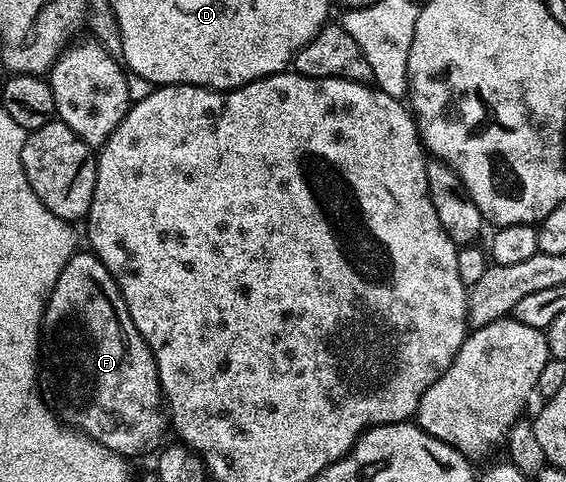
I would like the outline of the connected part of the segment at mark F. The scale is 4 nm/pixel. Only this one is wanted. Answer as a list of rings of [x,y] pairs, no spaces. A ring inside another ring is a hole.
[[[75,253],[71,260],[67,260],[63,272],[59,272],[59,280],[55,280],[55,288],[45,300],[45,311],[41,317],[39,362],[42,367],[49,366],[49,378],[61,397],[55,413],[66,427],[93,438],[122,456],[156,451],[162,445],[161,437],[165,430],[167,434],[167,418],[163,413],[161,381],[153,353],[139,328],[135,328],[131,312],[127,312],[127,304],[111,272],[107,272],[96,254]],[[65,358],[69,361],[69,374],[73,377],[70,382],[65,382]]]

